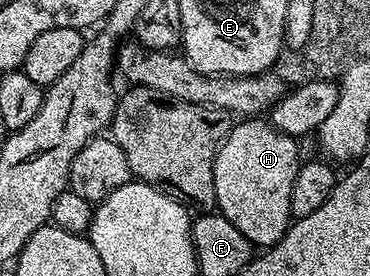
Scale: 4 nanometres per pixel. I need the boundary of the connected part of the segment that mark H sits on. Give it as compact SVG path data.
M246 117L231 126L214 162L217 210L248 237L255 248L272 247L290 228L292 185L300 166L299 140L277 131L262 117Z

